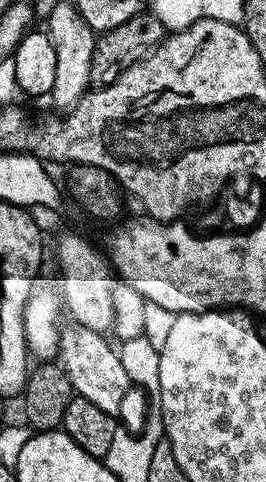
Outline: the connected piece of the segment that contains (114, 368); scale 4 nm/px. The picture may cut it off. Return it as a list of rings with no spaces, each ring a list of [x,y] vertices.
[[[70,324],[62,331],[62,339],[58,342],[58,358],[62,371],[68,376],[75,395],[84,400],[92,400],[96,408],[104,408],[104,412],[117,415],[124,394],[131,388],[128,374],[124,372],[119,351],[110,347],[106,334],[97,334],[92,328],[84,328]]]

